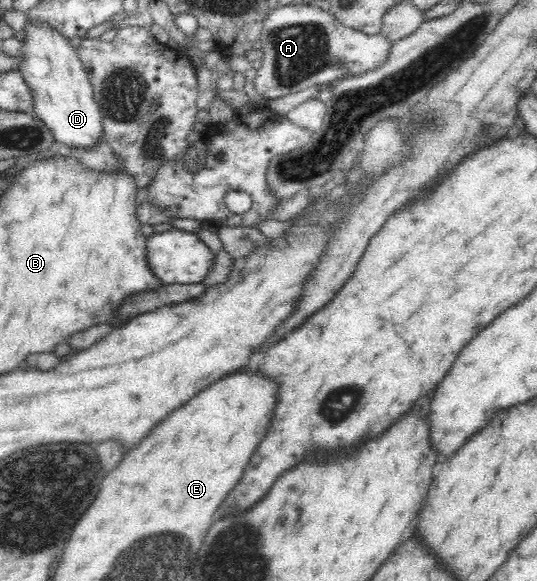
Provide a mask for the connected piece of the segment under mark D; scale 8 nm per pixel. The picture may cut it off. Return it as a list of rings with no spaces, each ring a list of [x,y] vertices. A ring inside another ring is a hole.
[[[35,19],[27,20],[24,29],[25,37],[21,41],[22,60],[18,65],[23,81],[29,88],[32,101],[32,114],[40,119],[54,135],[57,143],[65,143],[68,147],[71,145],[87,147],[97,141],[97,137],[103,135],[102,117],[99,113],[97,103],[95,103],[92,83],[88,78],[87,70],[83,66],[76,48],[71,44],[71,40],[61,34],[57,28],[53,28],[49,22]]]

